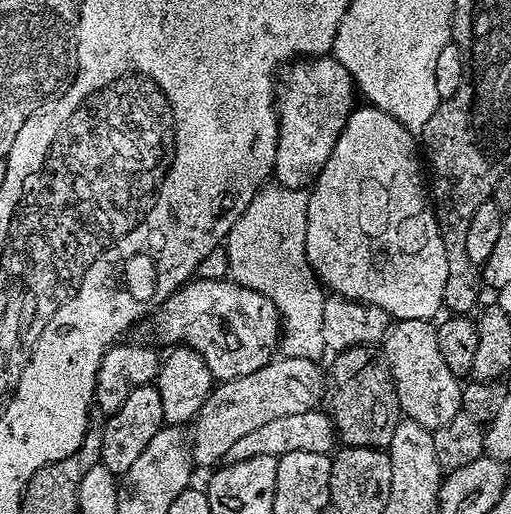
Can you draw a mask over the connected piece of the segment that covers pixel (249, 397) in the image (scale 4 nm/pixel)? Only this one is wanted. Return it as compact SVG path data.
M275 357L264 365L264 369L256 369L256 373L248 373L244 377L235 379L223 379L211 390L204 405L192 420L192 454L194 462L199 468L221 464L226 458L228 449L240 437L253 433L260 429L260 425L268 425L268 421L279 417L289 417L292 413L308 413L315 410L323 402L326 394L326 376L323 368L313 359L301 359L300 357Z

